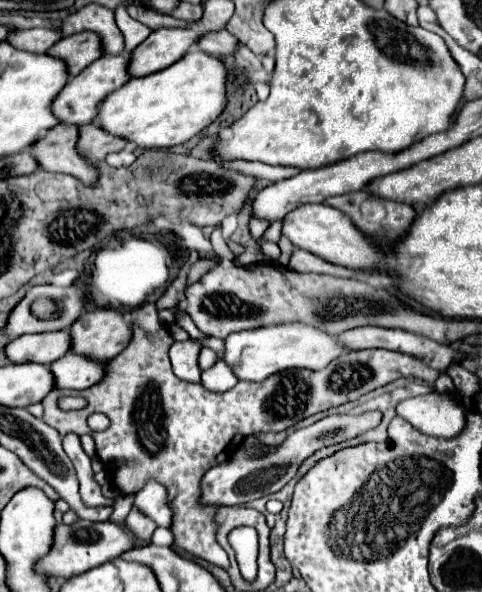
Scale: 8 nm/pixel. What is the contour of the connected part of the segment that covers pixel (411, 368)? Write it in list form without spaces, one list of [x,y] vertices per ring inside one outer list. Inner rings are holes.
[[[144,304],[136,312],[134,338],[114,360],[108,362],[106,378],[82,392],[54,388],[42,400],[42,420],[60,434],[90,434],[86,418],[94,412],[108,416],[110,426],[102,432],[92,432],[92,438],[104,464],[112,464],[116,460],[130,462],[112,472],[116,488],[122,494],[136,494],[148,478],[160,480],[168,488],[174,510],[174,546],[222,568],[228,568],[228,554],[216,540],[216,512],[220,506],[200,506],[202,492],[198,486],[204,472],[226,462],[242,444],[244,436],[258,432],[282,432],[316,412],[358,400],[360,396],[402,376],[420,378],[430,386],[434,386],[440,376],[440,372],[400,352],[358,350],[336,358],[330,366],[318,372],[288,370],[288,376],[274,374],[264,382],[240,380],[232,390],[210,392],[202,386],[202,382],[186,382],[174,376],[168,360],[168,350],[174,344],[174,338],[168,326],[160,322],[156,304]],[[62,396],[82,396],[88,400],[88,406],[84,410],[64,412],[56,406]]]

